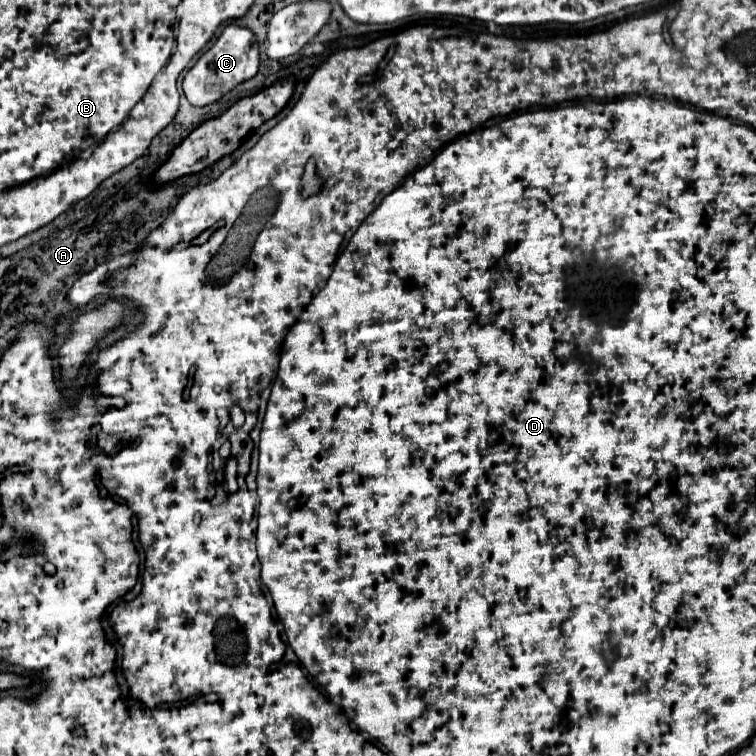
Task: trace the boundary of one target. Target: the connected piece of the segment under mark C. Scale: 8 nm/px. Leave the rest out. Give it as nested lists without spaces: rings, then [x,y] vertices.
[[[229,24],[217,38],[217,42],[197,60],[183,80],[183,92],[193,106],[207,106],[233,90],[237,84],[253,78],[259,70],[259,42],[257,36],[245,28]]]

